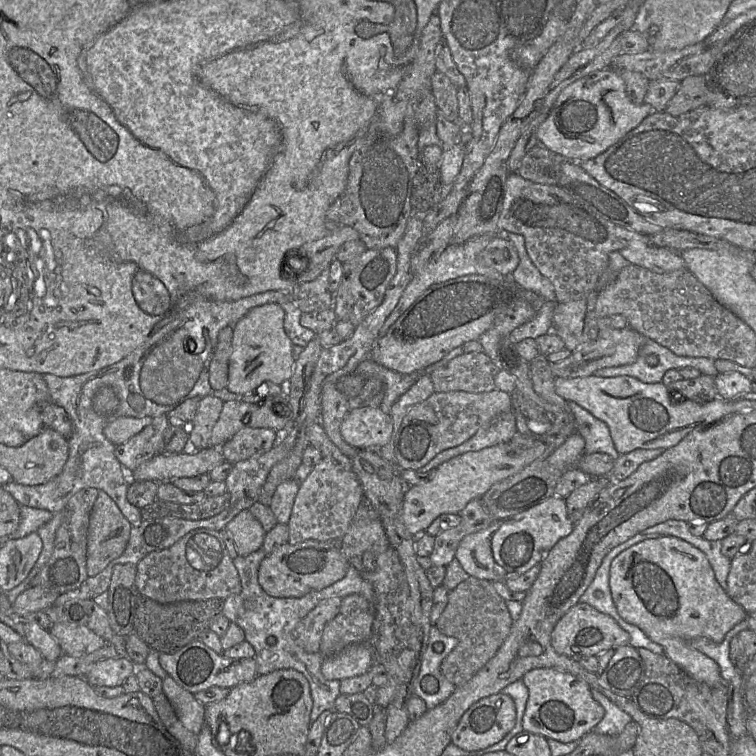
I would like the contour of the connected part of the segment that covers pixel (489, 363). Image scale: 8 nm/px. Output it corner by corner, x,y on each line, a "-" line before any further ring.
484,352
463,353
435,369
430,378
435,393
465,391
483,393
495,388
499,367

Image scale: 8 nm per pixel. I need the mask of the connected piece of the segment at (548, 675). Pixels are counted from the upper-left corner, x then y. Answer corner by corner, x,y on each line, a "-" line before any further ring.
538,668
521,679
529,696
522,720
523,730
562,743
577,743
602,720
604,708
592,696
591,686
569,674
553,668

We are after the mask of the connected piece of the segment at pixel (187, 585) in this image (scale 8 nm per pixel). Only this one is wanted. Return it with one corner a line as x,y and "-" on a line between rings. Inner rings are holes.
193,530
169,548
152,552
136,565
139,594
161,604
208,599
224,600
241,592
238,571
226,549
220,531

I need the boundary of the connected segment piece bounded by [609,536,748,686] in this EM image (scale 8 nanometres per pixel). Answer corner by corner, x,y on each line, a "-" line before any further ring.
673,536
638,542
613,559
609,586
619,615
661,645
664,654
688,675
709,686
727,684
718,664
690,647
689,641
705,637
720,643
748,614
719,585
703,552

